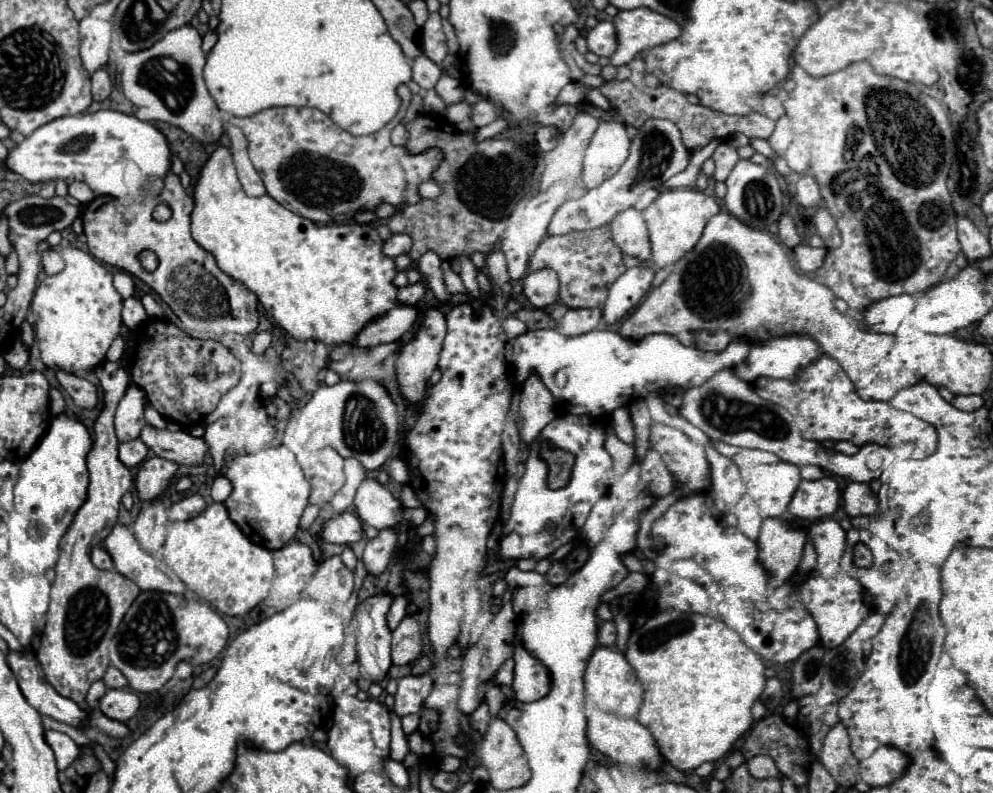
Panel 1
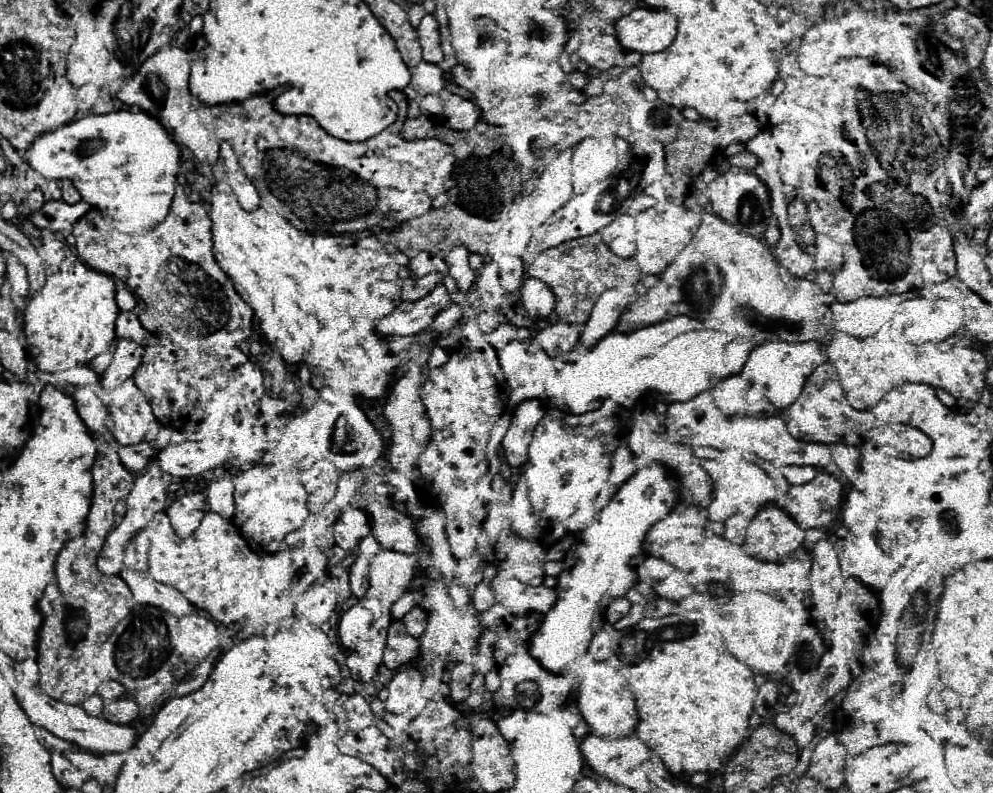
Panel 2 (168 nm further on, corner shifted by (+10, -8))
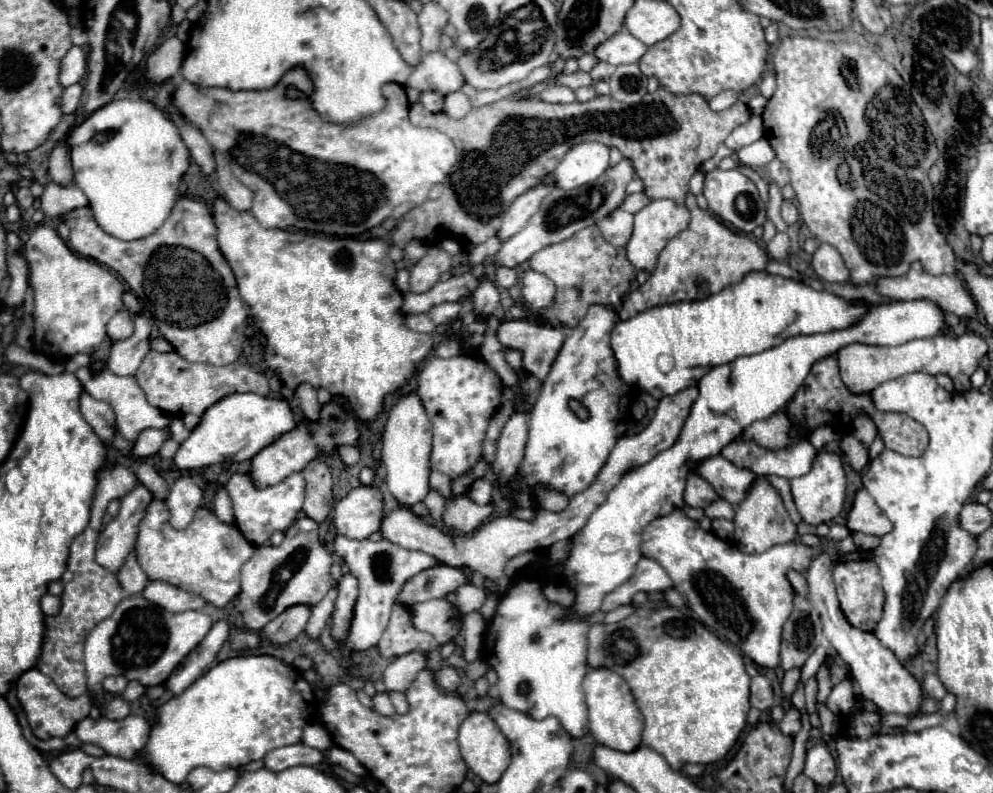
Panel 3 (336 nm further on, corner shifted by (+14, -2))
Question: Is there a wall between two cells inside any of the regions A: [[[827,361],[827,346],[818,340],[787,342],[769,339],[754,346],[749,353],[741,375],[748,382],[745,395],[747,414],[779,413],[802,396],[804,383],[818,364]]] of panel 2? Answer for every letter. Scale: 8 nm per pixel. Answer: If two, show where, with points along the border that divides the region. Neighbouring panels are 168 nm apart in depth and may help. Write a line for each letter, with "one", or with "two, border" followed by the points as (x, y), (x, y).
A: one

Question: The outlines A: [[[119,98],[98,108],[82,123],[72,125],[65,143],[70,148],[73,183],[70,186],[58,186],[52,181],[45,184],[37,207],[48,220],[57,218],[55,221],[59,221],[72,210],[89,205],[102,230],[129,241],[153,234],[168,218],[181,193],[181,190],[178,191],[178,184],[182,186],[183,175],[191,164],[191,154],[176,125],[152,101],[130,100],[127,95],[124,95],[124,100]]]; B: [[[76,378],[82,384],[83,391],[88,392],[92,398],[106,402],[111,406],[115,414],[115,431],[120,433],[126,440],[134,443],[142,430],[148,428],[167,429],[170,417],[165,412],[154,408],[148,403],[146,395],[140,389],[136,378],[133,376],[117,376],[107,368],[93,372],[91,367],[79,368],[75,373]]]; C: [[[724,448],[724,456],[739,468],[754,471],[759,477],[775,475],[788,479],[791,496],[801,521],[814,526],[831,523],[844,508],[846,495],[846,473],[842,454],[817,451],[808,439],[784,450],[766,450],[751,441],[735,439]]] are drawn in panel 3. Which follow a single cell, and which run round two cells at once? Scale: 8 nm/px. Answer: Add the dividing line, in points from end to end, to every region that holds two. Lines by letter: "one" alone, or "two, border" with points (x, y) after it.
A: two, border (73, 182), (87, 198), (89, 204)
B: one
C: two, border (818, 452), (806, 473), (788, 480)

